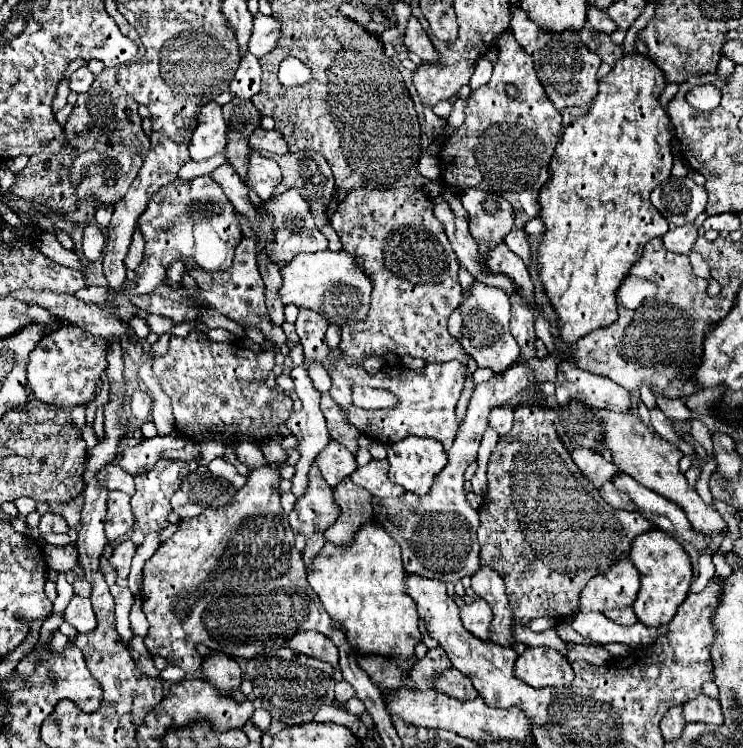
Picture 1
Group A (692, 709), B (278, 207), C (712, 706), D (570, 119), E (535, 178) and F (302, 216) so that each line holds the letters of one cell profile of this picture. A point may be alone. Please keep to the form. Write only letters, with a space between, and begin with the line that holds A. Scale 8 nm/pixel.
A C
B F
D
E

